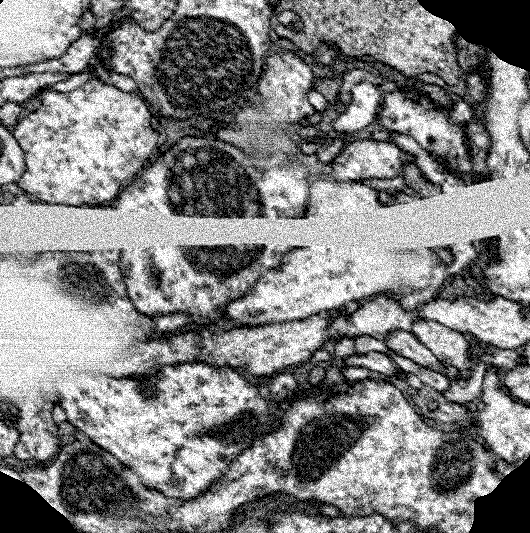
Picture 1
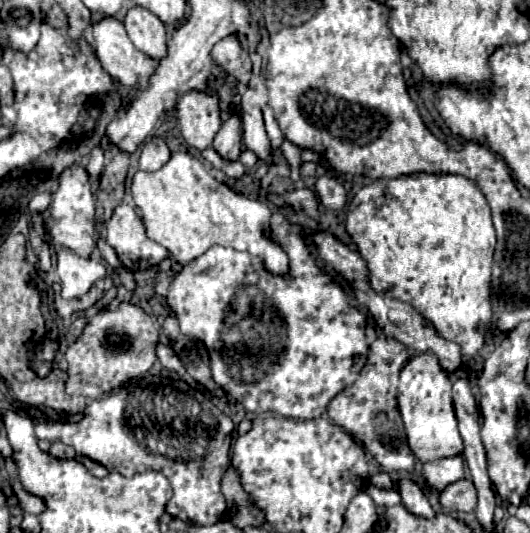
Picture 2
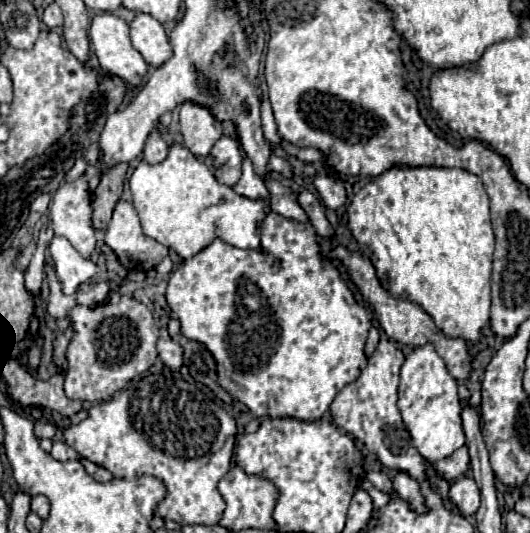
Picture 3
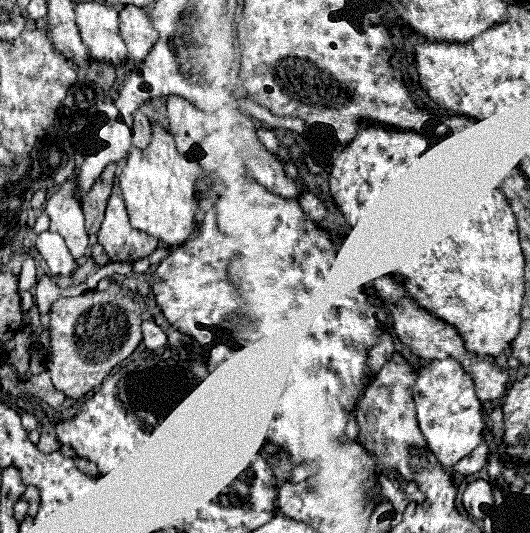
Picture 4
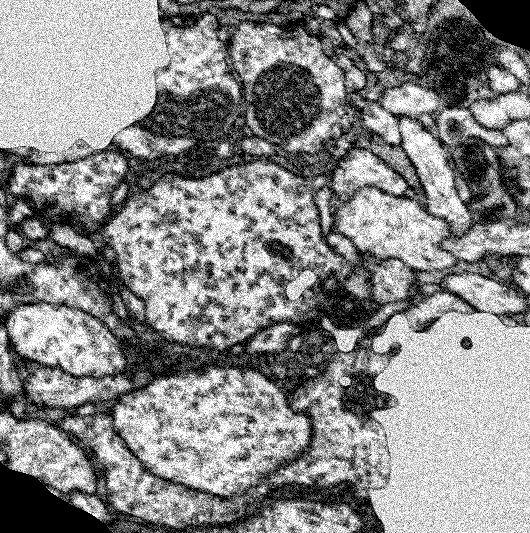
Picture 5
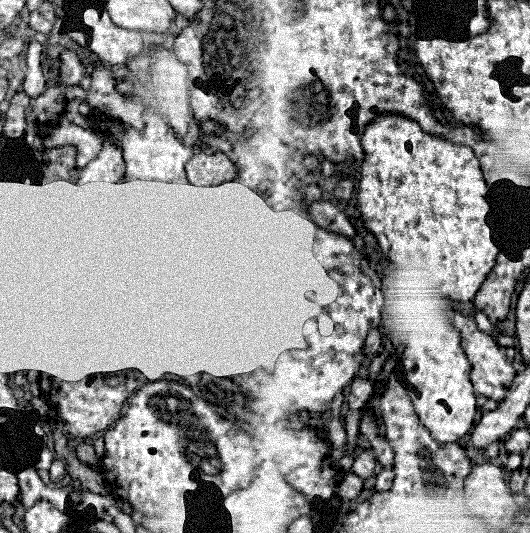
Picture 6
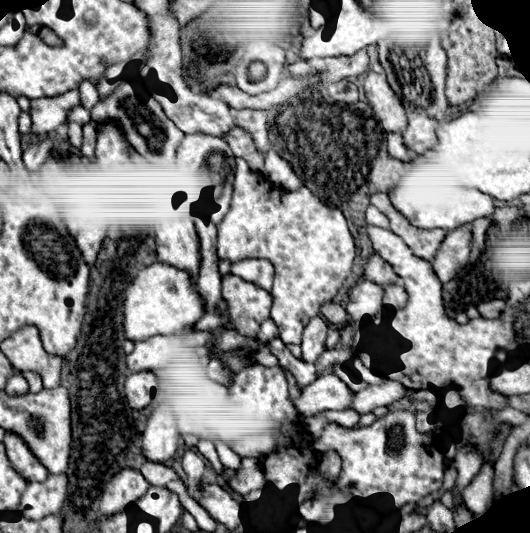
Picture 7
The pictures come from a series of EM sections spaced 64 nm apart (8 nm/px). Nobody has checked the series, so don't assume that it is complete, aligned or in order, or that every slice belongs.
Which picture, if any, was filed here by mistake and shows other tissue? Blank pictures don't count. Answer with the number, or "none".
7

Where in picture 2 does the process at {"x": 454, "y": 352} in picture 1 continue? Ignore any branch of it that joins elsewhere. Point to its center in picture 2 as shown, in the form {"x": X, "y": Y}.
{"x": 198, "y": 111}

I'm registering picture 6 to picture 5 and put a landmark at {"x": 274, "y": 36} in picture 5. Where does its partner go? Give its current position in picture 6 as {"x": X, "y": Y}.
{"x": 68, "y": 396}

